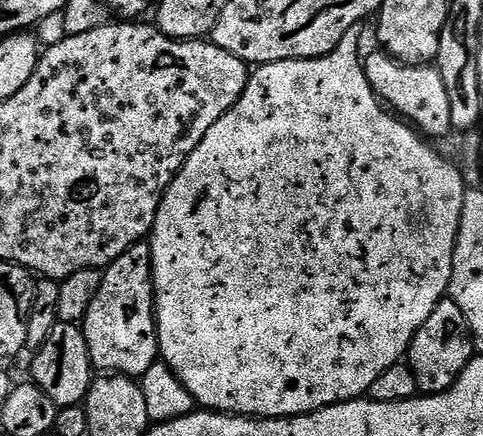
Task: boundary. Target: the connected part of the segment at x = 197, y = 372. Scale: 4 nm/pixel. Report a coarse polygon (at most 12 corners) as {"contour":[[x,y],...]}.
{"contour":[[360,26],[257,65],[150,235],[197,407],[367,395],[445,301],[460,169]]}

